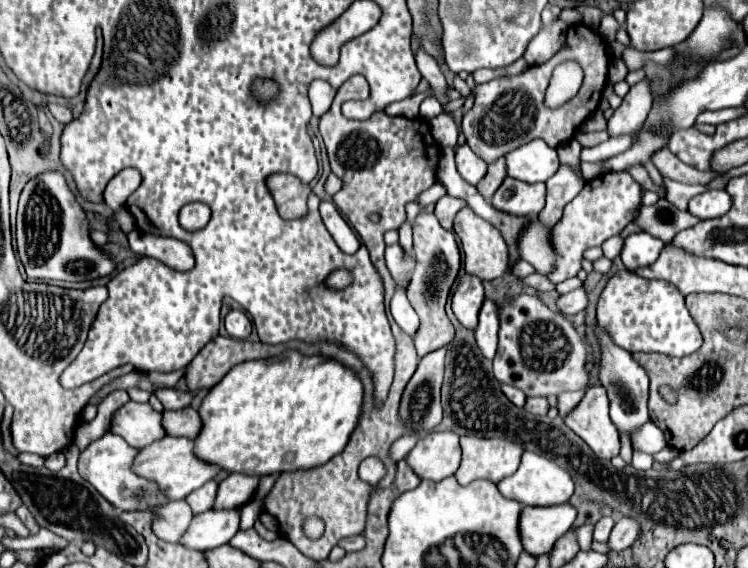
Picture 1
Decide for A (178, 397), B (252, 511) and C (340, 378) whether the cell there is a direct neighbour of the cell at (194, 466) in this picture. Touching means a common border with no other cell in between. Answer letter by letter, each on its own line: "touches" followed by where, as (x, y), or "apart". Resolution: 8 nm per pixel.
A: apart
B: apart
C: touches (202, 460)

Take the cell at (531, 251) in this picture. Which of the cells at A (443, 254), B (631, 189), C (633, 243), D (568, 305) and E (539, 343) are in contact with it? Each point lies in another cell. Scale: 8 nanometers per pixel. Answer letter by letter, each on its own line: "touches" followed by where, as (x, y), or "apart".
A: apart
B: touches (552, 251)
C: apart
D: apart
E: apart

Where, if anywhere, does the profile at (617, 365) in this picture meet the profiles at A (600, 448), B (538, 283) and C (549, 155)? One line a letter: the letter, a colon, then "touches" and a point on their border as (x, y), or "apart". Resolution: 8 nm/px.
A: touches (609, 408)
B: apart
C: apart

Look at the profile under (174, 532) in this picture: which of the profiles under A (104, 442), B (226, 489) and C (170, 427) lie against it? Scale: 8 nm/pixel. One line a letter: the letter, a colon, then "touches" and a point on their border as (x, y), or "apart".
A: touches (158, 505)
B: apart
C: apart

